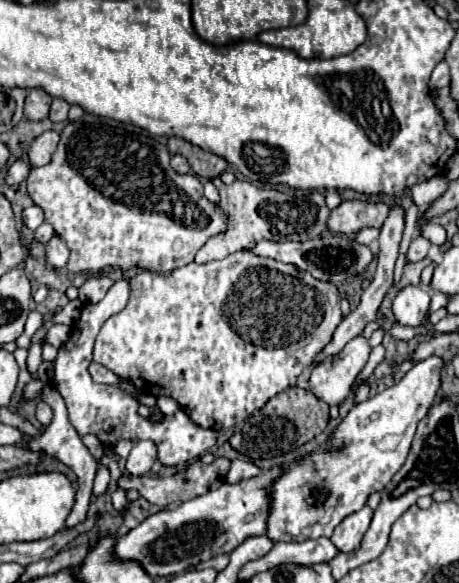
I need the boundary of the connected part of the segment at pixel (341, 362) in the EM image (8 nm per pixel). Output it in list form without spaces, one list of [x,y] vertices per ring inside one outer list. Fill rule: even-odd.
[[[354,337],[338,355],[328,357],[322,365],[312,367],[310,391],[330,407],[340,405],[348,395],[354,379],[364,369],[370,355],[368,339]]]

